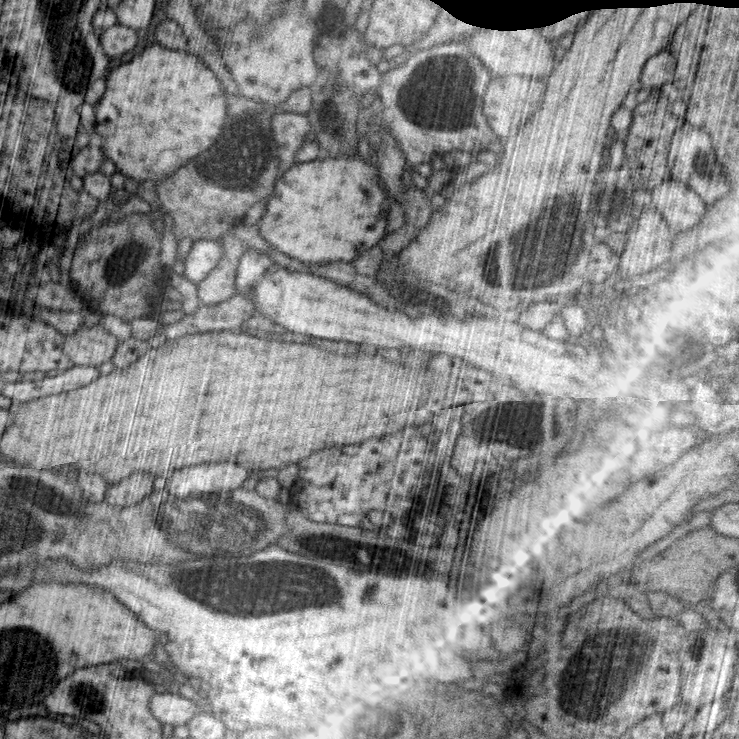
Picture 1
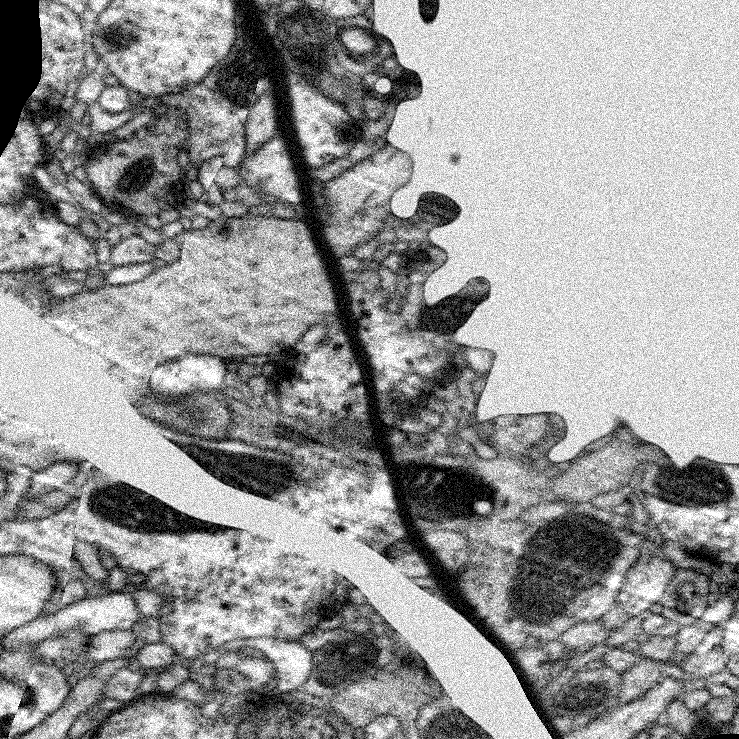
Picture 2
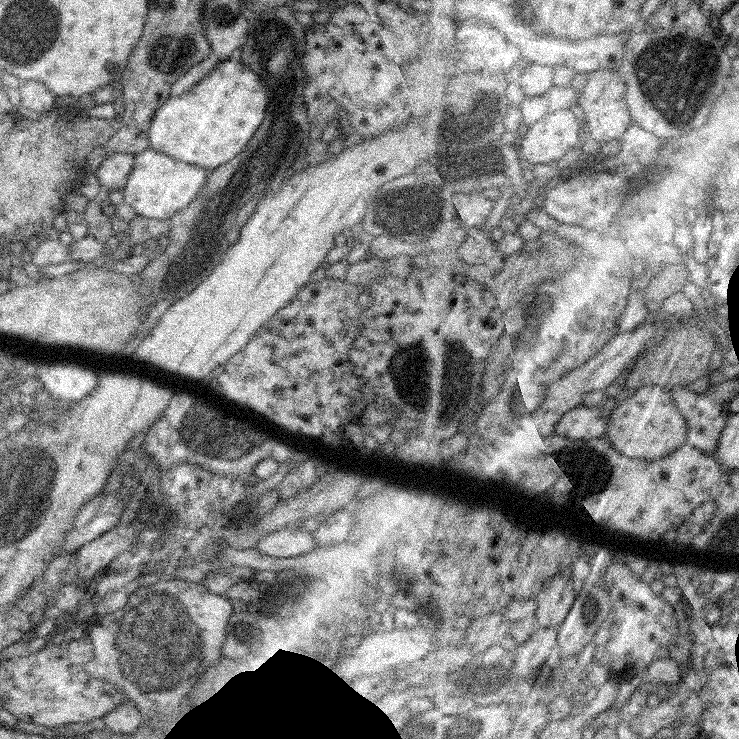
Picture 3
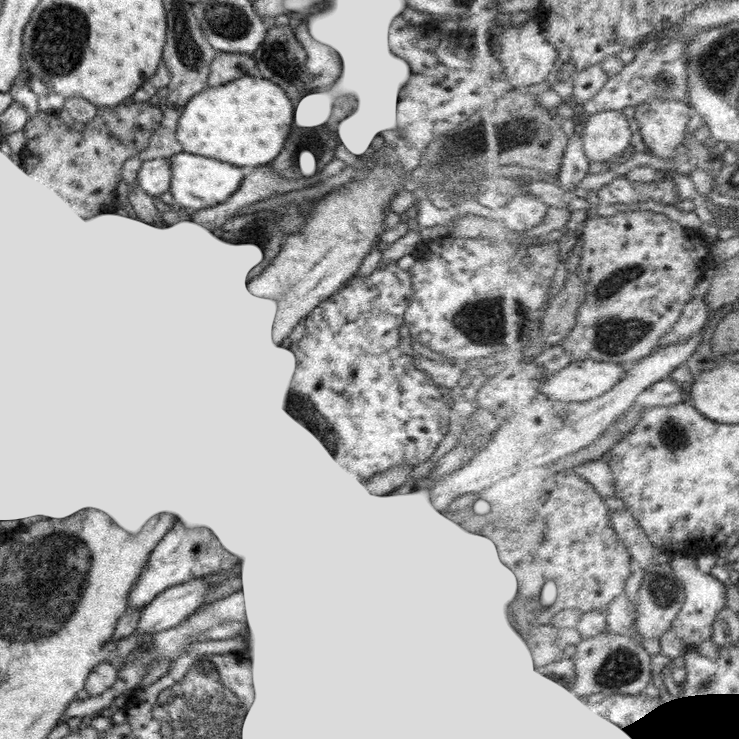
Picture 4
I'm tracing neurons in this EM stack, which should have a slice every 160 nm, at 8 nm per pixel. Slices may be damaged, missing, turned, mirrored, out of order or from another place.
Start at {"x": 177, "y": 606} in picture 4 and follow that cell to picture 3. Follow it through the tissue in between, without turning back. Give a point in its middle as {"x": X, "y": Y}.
{"x": 92, "y": 559}

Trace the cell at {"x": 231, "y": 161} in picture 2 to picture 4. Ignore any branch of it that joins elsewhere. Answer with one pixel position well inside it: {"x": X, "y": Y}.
{"x": 154, "y": 178}

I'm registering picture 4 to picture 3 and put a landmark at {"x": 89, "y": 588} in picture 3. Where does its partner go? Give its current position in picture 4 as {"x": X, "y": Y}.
{"x": 133, "y": 665}

